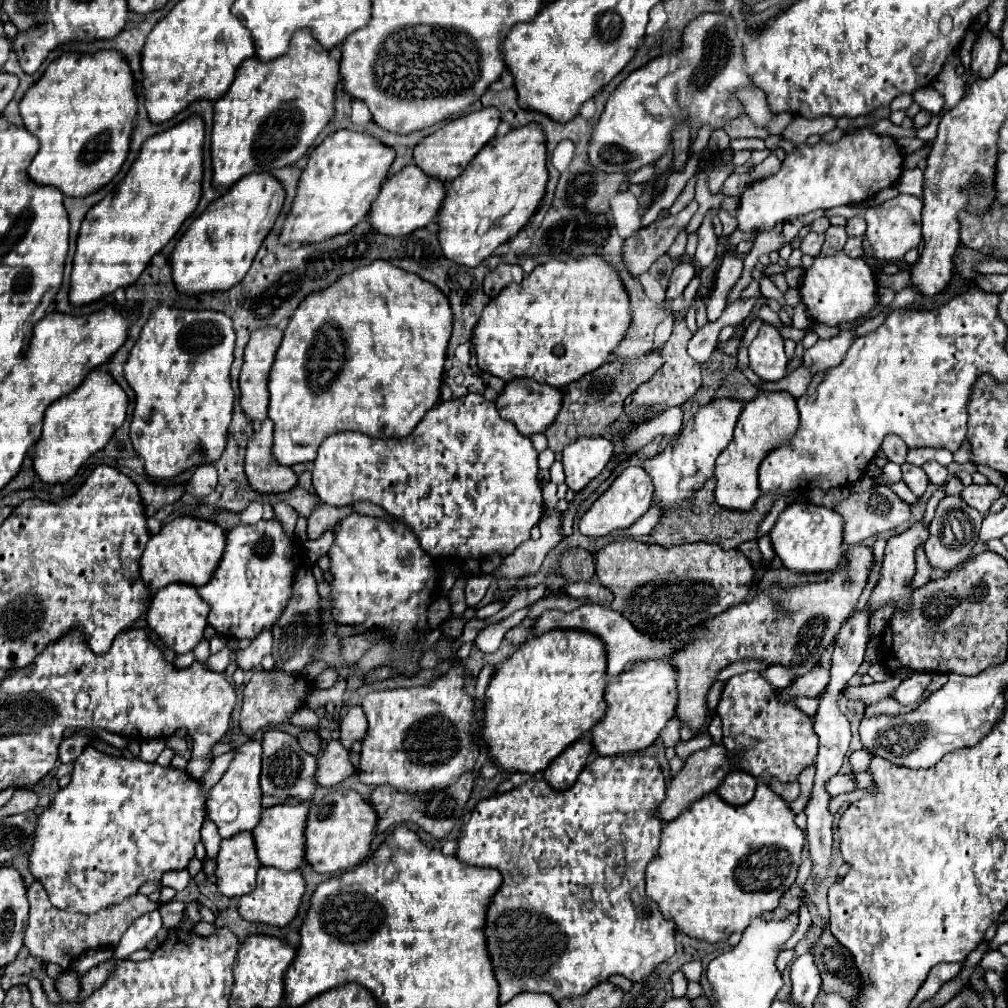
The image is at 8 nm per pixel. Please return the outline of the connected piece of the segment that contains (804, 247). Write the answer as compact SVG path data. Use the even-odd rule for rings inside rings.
M810 231L810 233L802 239L802 243L800 243L800 251L802 251L804 255L816 257L816 255L820 253L822 243L824 243L824 235L818 235L818 233L812 233L812 231Z

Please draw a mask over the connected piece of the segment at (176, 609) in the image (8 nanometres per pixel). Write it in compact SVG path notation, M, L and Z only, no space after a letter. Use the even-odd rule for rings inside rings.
M170 583L168 587L156 591L156 595L152 597L148 609L148 625L160 635L160 639L170 649L174 649L176 653L186 653L192 651L202 641L204 629L208 625L208 613L210 605L198 595L196 587L186 583Z

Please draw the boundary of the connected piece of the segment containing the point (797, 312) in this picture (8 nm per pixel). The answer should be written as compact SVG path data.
M800 302L794 308L792 321L792 326L796 329L805 329L812 322L803 303Z

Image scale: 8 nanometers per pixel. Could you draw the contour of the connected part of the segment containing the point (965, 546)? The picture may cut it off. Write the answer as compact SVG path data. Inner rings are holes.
M944 497L936 507L936 515L928 527L930 535L924 545L930 565L940 571L950 571L960 563L964 563L972 555L972 549L978 541L976 537L980 531L980 521L982 521L982 515L974 507L964 503L960 497Z

